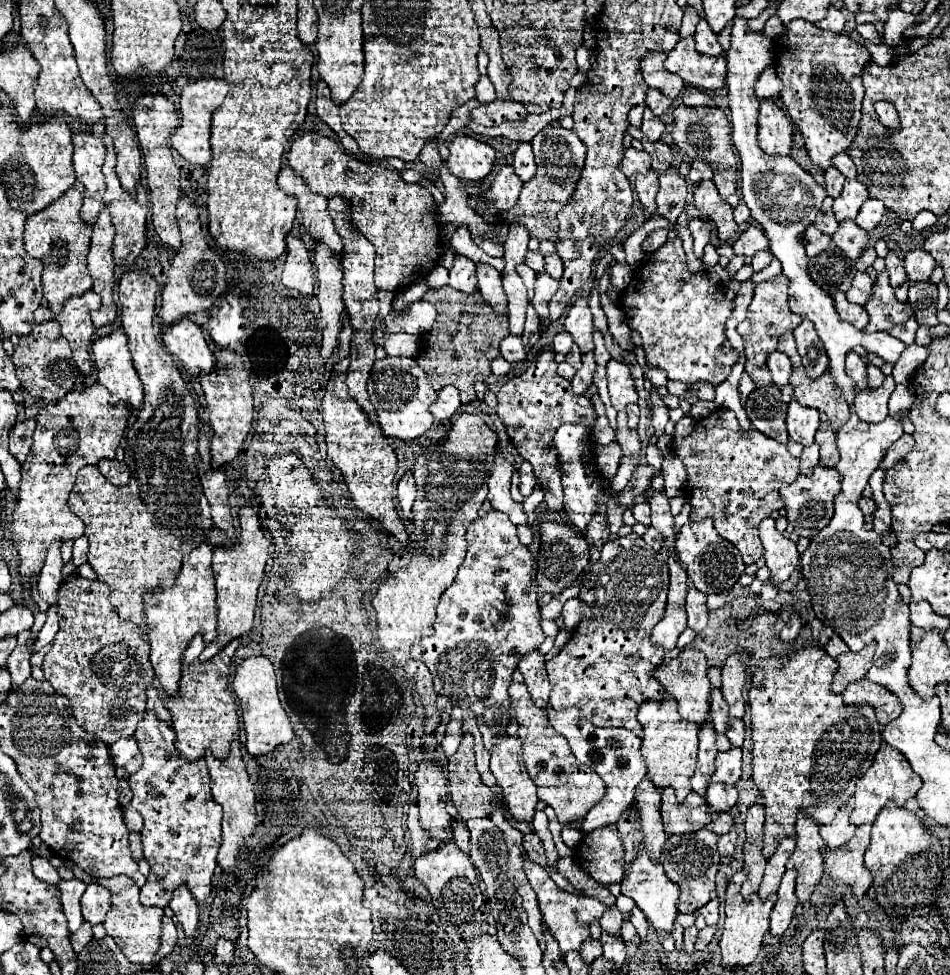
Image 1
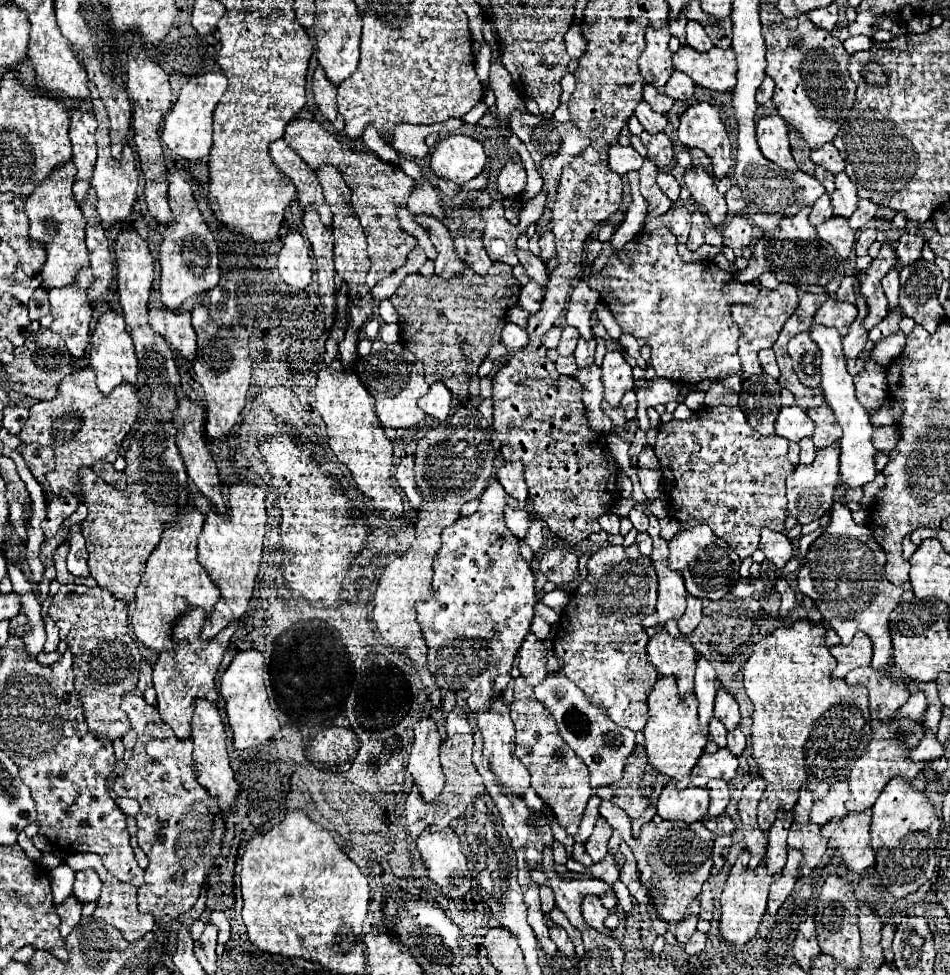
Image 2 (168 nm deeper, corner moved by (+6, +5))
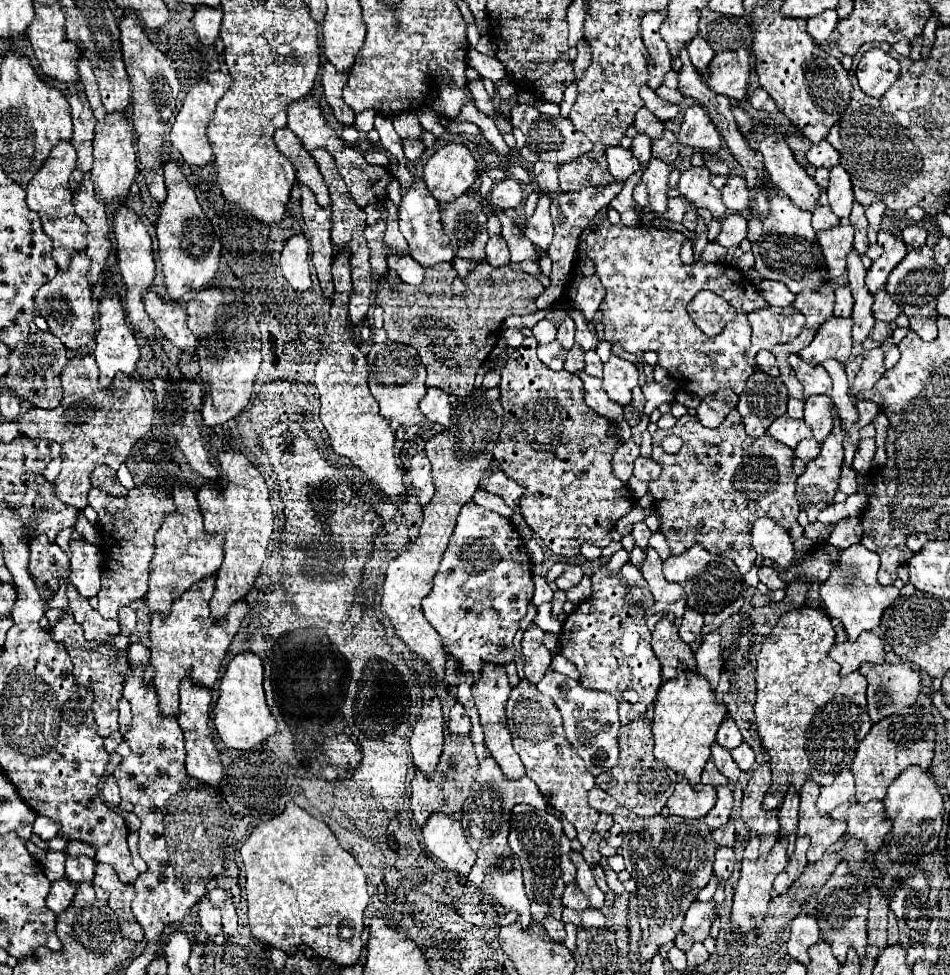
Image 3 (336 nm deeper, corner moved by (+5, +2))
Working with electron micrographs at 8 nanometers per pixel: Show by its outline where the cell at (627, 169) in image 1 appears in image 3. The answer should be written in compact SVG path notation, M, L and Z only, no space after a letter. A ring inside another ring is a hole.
M619 145L607 147L605 155L607 155L607 163L609 163L609 173L619 181L625 181L629 175L633 175L639 169L639 161L633 157L633 153L629 149L623 149Z

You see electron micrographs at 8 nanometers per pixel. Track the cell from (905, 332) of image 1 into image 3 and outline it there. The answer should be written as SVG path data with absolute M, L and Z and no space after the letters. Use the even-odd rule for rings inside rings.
M877 321L877 325L875 325L875 331L871 331L871 335L869 335L869 339L871 341L877 341L877 343L883 343L887 337L889 337L889 323L883 323L883 321Z

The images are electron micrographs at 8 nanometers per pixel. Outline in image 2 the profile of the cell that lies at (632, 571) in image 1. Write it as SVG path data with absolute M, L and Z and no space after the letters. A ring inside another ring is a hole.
M604 546L594 552L588 560L588 576L586 580L570 594L568 606L562 610L558 632L554 638L554 650L560 660L564 660L564 668L560 674L568 676L592 704L604 708L608 716L624 728L634 732L642 730L648 720L648 694L652 692L658 672L652 664L648 664L646 644L648 634L642 628L642 618L654 612L656 606L656 570L648 556L642 556L638 546Z

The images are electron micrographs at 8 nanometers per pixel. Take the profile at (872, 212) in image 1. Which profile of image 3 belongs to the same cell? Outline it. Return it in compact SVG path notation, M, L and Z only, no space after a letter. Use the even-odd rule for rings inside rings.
M853 203L851 211L851 227L855 229L855 249L859 253L867 251L867 217L865 217L865 207L859 203Z

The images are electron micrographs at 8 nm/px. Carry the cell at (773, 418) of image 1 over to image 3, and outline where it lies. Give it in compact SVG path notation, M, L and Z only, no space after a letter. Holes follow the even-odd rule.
M763 371L747 379L747 389L739 395L737 411L743 417L745 431L751 437L767 433L769 425L787 411L787 387Z

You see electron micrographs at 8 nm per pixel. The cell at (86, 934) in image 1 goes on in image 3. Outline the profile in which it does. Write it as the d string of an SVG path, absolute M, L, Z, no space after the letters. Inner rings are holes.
M59 879L55 883L51 883L51 891L47 895L47 907L55 913L55 915L61 915L73 901L77 893L77 887L67 881L67 879Z

